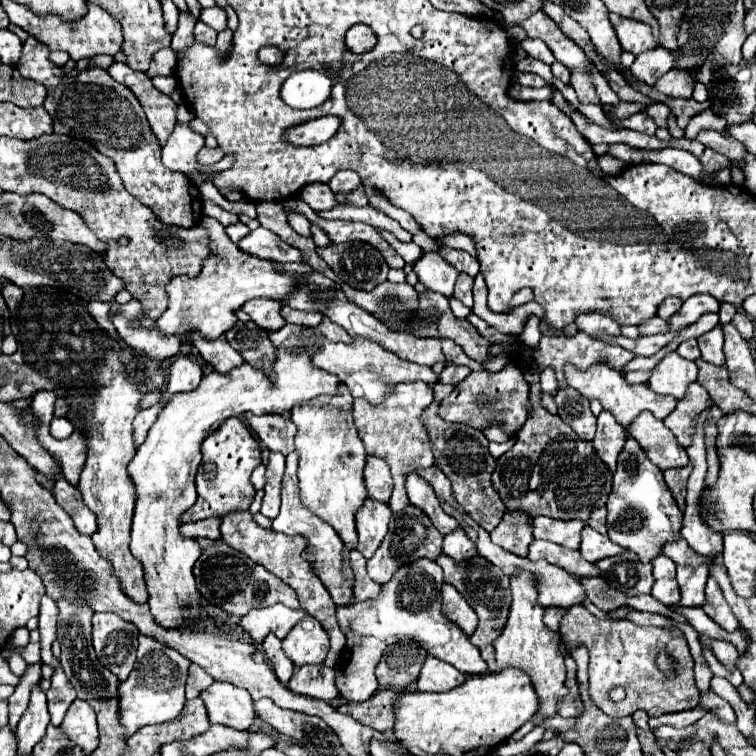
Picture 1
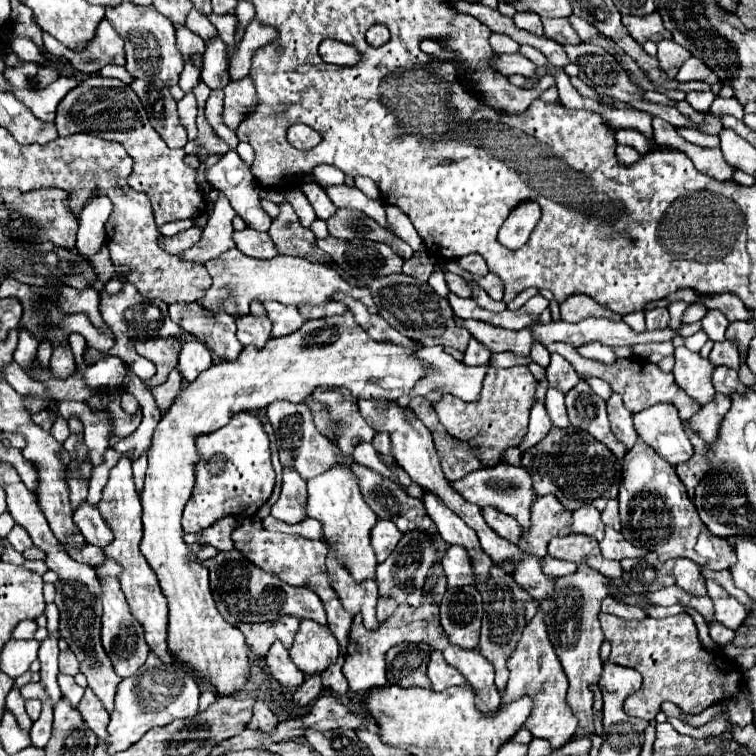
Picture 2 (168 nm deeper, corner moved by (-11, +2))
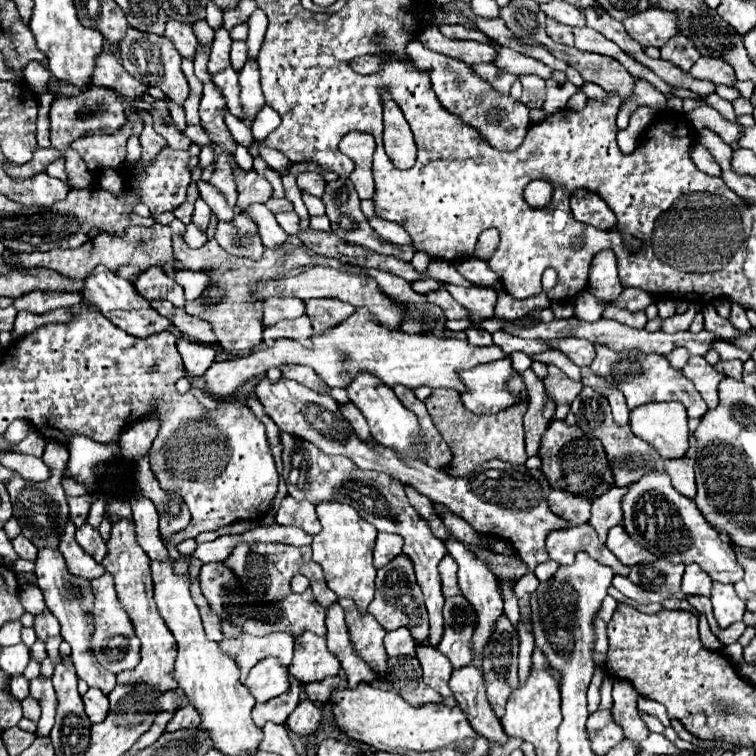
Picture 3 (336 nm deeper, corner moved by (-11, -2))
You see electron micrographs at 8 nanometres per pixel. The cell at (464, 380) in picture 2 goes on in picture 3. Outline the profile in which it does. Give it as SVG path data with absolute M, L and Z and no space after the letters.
M509 357L479 365L459 375L469 389L461 395L461 399L473 413L499 413L519 401L519 397L515 397L507 387L507 381L517 375Z

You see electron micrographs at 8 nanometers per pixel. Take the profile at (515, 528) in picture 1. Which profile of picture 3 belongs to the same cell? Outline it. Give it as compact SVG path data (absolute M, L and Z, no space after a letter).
M553 489L549 493L549 505L553 513L559 513L569 521L569 527L587 523L591 517L591 501L593 495L573 495L563 489Z

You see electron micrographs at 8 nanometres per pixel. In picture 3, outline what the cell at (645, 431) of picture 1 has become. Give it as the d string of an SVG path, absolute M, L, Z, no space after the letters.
M679 401L647 403L631 409L631 429L651 443L663 459L679 459L687 451L687 413Z

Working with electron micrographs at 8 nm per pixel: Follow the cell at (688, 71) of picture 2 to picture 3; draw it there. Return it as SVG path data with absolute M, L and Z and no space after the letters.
M701 55L699 61L693 65L693 69L689 73L697 79L709 79L715 85L719 85L719 83L735 85L735 81L737 81L735 71L731 69L731 65L727 65L727 61L715 59L715 57L709 57L709 55Z

